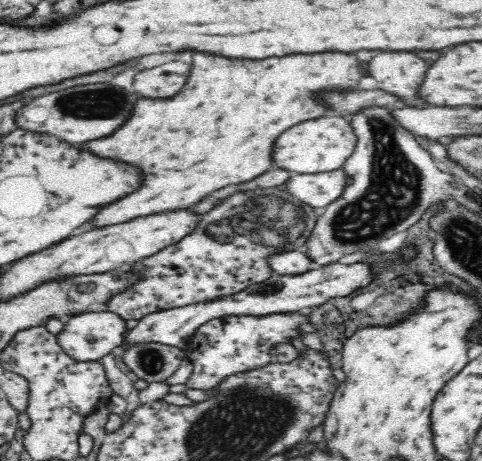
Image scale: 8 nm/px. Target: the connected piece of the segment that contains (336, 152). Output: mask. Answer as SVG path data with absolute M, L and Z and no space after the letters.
M322 116L318 120L306 120L304 124L296 124L276 140L274 162L278 168L290 170L294 174L320 174L344 168L346 160L356 150L358 138L354 134L354 126L348 124L342 116Z

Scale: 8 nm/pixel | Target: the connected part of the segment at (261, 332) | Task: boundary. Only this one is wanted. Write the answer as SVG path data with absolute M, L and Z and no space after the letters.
M278 312L278 314L226 314L204 322L192 336L192 348L188 348L188 360L194 364L194 374L186 382L186 388L210 390L218 388L228 376L240 376L272 364L270 348L280 342L304 340L306 332L318 332L312 328L310 316L302 312Z

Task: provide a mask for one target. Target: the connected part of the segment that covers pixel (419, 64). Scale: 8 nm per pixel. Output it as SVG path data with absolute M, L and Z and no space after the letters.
M382 52L382 54L378 54L370 60L368 68L370 68L368 70L370 76L378 84L378 90L394 96L396 100L402 102L402 106L406 106L406 108L430 108L432 106L420 96L420 88L426 80L426 68L428 66L416 54L410 54L410 52Z

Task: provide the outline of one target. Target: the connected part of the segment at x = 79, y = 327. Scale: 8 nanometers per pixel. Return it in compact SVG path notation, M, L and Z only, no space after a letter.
M88 312L72 316L58 336L60 346L78 362L96 362L124 342L126 322L116 312Z

